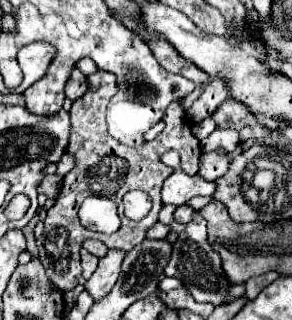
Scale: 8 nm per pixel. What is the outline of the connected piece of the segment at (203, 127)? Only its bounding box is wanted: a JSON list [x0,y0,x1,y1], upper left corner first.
[192,118,216,140]

